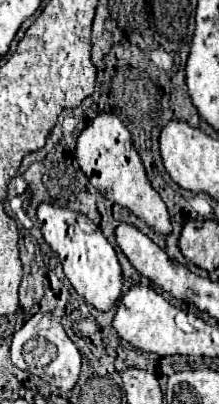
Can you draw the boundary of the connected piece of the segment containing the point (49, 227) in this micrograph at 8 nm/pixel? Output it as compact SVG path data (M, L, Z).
M47 202L39 204L37 208L37 220L41 222L41 232L45 236L45 242L57 252L63 272L77 290L81 298L85 298L89 304L93 304L97 310L111 310L117 298L121 296L123 288L123 274L121 266L115 254L115 248L107 242L101 228L97 228L91 220L85 224L85 228L79 224L77 214L67 208L55 208Z

